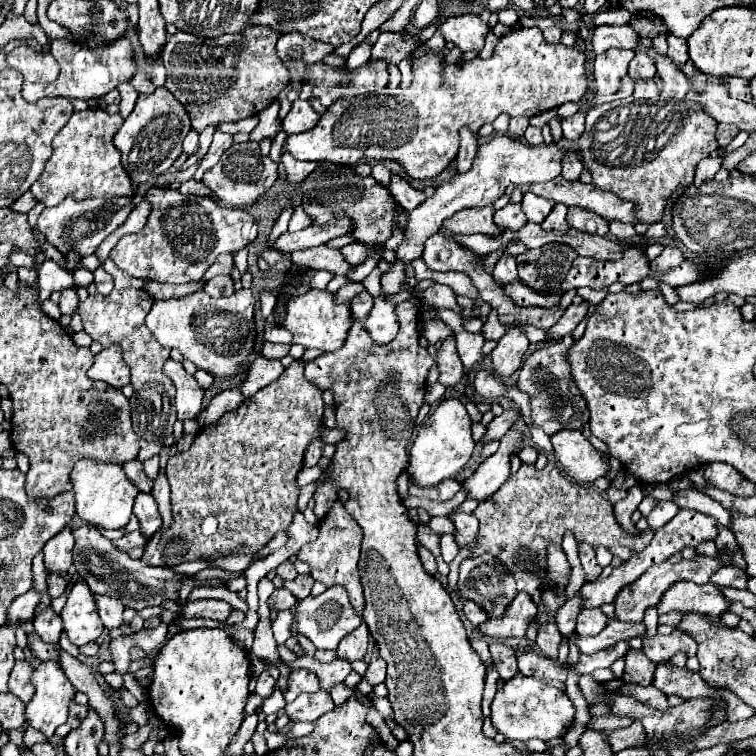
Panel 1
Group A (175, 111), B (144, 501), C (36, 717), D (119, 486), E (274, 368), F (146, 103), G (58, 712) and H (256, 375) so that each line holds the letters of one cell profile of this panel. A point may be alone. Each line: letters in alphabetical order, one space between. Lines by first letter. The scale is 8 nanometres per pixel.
A F
B
C G
D
E H

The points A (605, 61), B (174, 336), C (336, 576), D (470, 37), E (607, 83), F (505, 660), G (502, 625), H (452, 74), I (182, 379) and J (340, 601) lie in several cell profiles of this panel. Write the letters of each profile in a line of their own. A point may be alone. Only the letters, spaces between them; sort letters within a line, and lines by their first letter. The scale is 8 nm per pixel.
A E
B
C
D
F
G
H
I
J

